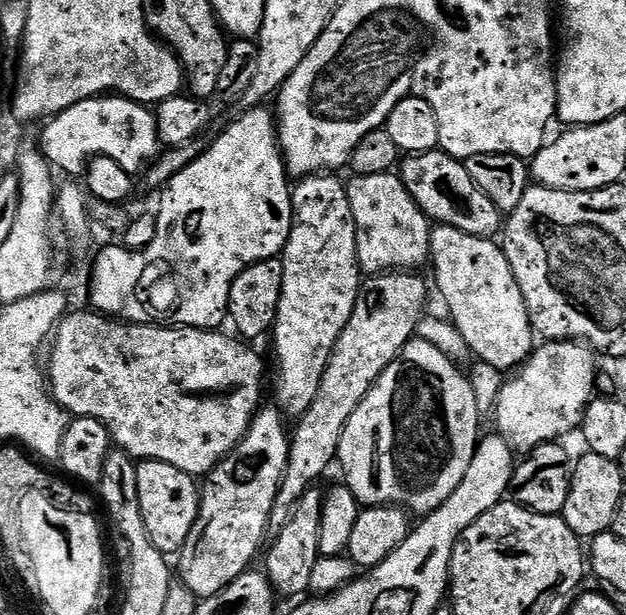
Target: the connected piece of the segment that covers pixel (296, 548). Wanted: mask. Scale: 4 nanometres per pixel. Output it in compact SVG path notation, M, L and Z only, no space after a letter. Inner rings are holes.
M317 487L309 488L300 498L288 526L278 532L274 545L265 551L266 568L264 575L270 581L279 597L298 596L310 592L312 570L316 570L316 562L320 559L320 514L322 513L323 493ZM301 592L304 592L301 594Z

